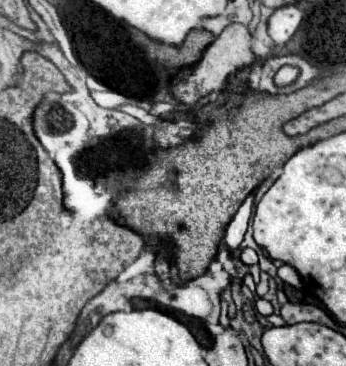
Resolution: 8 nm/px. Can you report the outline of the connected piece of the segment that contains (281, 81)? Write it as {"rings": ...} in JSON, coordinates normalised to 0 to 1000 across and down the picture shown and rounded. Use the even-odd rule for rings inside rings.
{"rings":[[[827,178],[827,183],[815,183],[815,189],[798,199],[798,216],[792,216],[792,221],[798,221],[798,232],[838,232],[855,210],[861,210],[861,189]]]}

